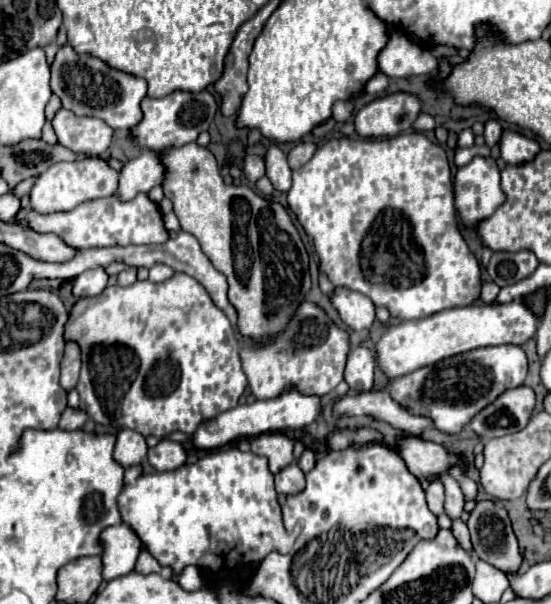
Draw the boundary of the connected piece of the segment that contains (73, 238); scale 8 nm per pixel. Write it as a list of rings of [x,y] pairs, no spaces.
[[[137,194],[131,202],[119,202],[117,196],[97,198],[83,202],[71,212],[57,214],[37,214],[31,208],[23,208],[17,222],[27,224],[35,232],[53,232],[71,248],[103,248],[103,246],[131,246],[131,244],[161,244],[167,242],[169,232],[163,226],[163,216],[159,204],[149,202],[147,194]]]

